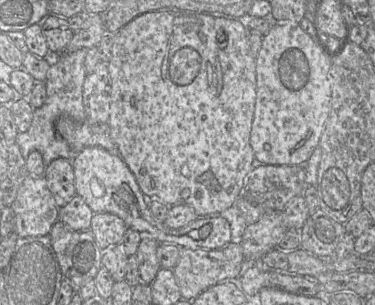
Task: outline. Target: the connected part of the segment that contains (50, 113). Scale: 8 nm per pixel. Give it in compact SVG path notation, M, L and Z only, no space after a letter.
M79 49L63 53L62 55L52 55L52 64L44 81L47 94L46 100L41 107L34 110L30 128L24 133L19 133L16 138L16 143L24 159L32 151L39 151L47 167L57 158L72 160L74 157L75 153L71 150L68 143L57 135L54 123L61 115L69 116L79 122L87 121L83 104L83 84L87 76L84 68L86 54L87 49Z

